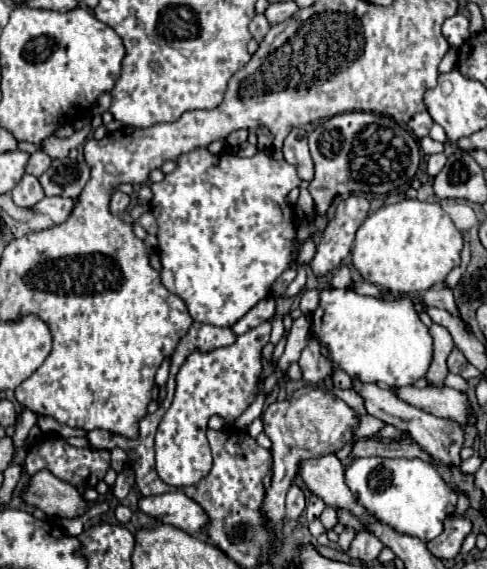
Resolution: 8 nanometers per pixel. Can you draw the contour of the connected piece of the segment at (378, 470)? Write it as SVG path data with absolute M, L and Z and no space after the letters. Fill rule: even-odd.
M357 458L345 470L345 484L375 520L423 542L443 532L443 520L451 516L457 506L455 490L445 484L431 462L419 458Z

